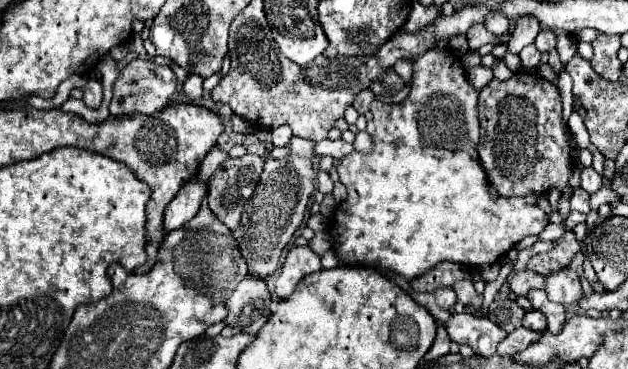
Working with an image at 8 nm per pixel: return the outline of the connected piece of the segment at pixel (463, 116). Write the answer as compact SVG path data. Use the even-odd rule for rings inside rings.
M438 41L436 49L432 49L430 53L414 59L412 91L410 91L410 95L402 103L386 105L382 101L372 101L370 111L372 111L374 123L376 123L376 133L372 135L372 147L374 149L370 153L352 151L338 165L338 175L340 175L340 181L348 189L348 199L342 201L338 205L338 209L334 211L334 219L332 219L332 227L330 227L330 237L334 239L334 251L336 251L336 255L338 255L342 265L372 265L372 267L380 269L382 273L396 273L396 275L404 277L406 281L414 281L414 279L420 277L420 273L428 273L430 269L434 269L442 261L454 261L454 263L460 263L460 265L468 263L468 265L474 265L474 267L492 265L502 255L506 255L518 241L522 241L528 235L538 235L548 225L548 215L536 205L536 201L538 201L536 195L508 197L508 199L506 197L498 197L496 201L490 201L488 179L486 179L486 173L484 173L484 169L480 165L478 153L476 153L476 145L478 145L478 137L480 137L478 135L476 103L478 103L478 91L468 83L458 55L454 55L454 51L450 49L450 45L446 41Z

